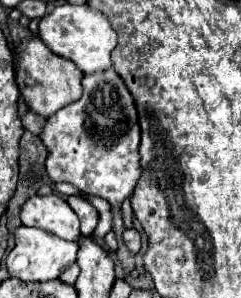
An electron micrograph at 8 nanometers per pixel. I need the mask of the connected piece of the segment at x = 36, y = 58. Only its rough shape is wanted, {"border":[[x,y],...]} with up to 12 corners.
{"border":[[37,38],[17,48],[19,90],[35,114],[81,98],[83,74]]}

